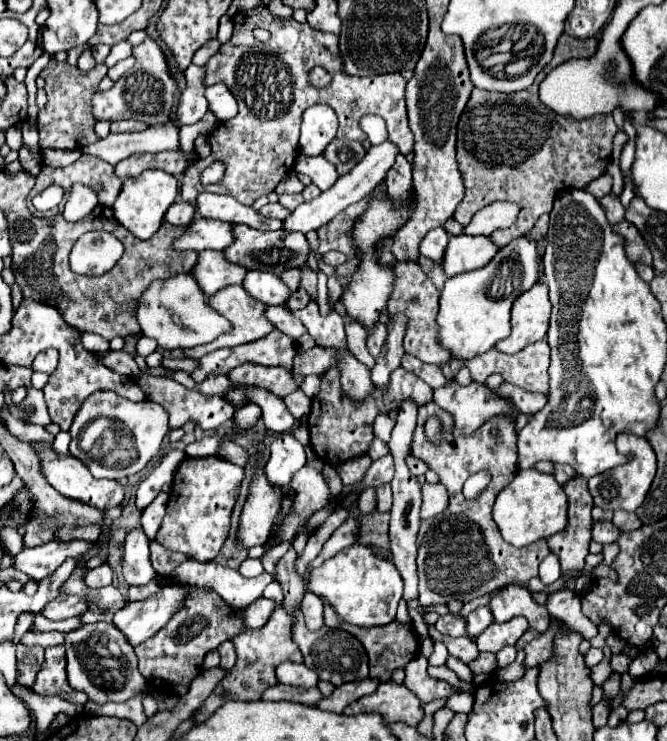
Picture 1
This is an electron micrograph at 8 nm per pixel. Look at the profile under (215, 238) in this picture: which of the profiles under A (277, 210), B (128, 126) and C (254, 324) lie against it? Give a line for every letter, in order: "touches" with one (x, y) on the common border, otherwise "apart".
A: apart
B: apart
C: apart

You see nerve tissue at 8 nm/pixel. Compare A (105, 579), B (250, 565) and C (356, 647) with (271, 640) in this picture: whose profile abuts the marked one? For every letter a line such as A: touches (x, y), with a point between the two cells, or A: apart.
A: apart
B: apart
C: touches (295, 642)

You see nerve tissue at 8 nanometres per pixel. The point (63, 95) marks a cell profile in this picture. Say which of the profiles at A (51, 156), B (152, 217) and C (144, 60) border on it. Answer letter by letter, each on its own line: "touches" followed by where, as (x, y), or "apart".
A: touches (61, 148)
B: apart
C: touches (91, 107)

